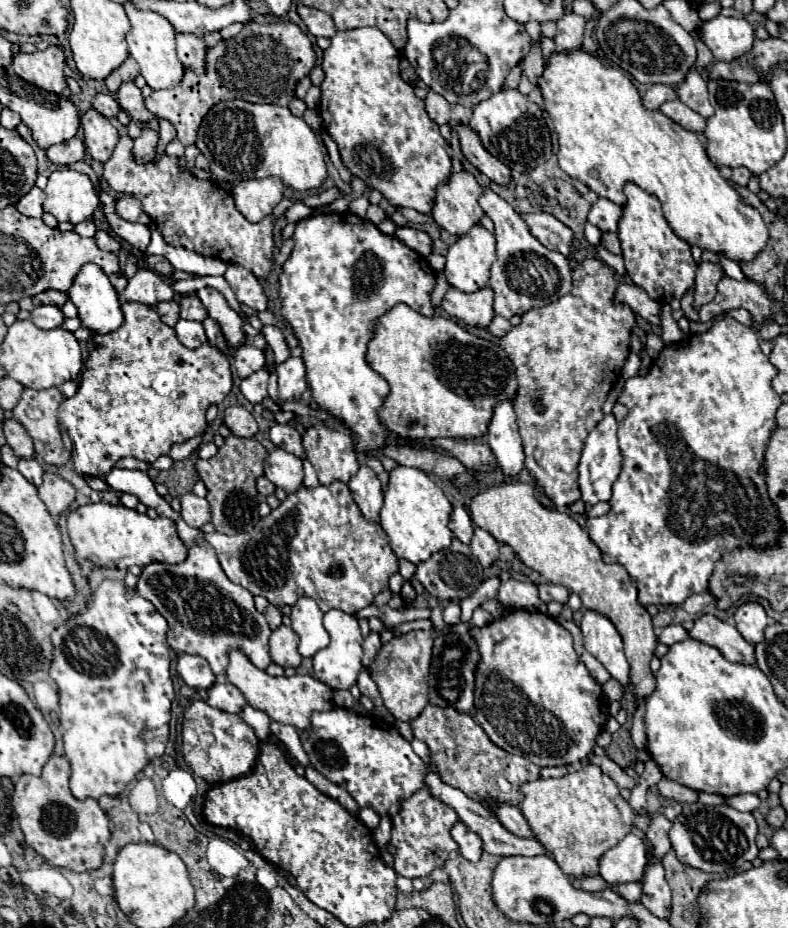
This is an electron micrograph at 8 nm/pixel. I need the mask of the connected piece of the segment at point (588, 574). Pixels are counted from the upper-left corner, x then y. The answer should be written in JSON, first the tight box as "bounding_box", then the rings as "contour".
{"bounding_box":[471,482,657,706],"contour":[[[511,482],[491,486],[471,500],[471,520],[487,530],[497,542],[509,544],[525,566],[537,570],[553,584],[565,586],[577,594],[587,610],[607,616],[625,642],[625,656],[631,664],[629,682],[633,686],[635,706],[645,702],[655,690],[655,674],[649,668],[657,648],[657,636],[647,610],[637,602],[637,584],[621,564],[605,564],[599,548],[591,544],[587,532],[567,514],[547,510],[535,500],[531,484]]]}

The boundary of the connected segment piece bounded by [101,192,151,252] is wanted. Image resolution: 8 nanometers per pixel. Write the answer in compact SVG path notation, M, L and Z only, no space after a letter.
M101 192L101 202L103 202L103 212L105 212L105 218L109 222L109 226L113 228L113 232L125 240L127 244L131 244L133 248L145 252L149 242L151 242L151 232L145 224L137 224L137 222L127 222L119 216L115 216L115 202L111 196L107 196L105 192Z

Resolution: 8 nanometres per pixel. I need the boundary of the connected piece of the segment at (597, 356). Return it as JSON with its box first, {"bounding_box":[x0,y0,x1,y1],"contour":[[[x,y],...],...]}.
{"bounding_box":[501,258,635,506],"contour":[[[589,258],[573,268],[573,288],[567,296],[543,308],[529,310],[521,316],[521,324],[501,338],[501,348],[513,362],[519,380],[519,394],[513,408],[527,456],[525,466],[555,506],[571,506],[581,498],[577,464],[585,438],[603,418],[601,406],[615,382],[621,378],[621,368],[629,356],[629,336],[635,326],[635,314],[629,308],[615,308],[615,304],[611,304],[615,284],[619,284],[617,274],[601,260]]]}

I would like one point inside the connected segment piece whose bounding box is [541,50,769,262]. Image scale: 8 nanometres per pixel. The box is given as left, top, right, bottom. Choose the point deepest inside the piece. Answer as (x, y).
(606, 138)

